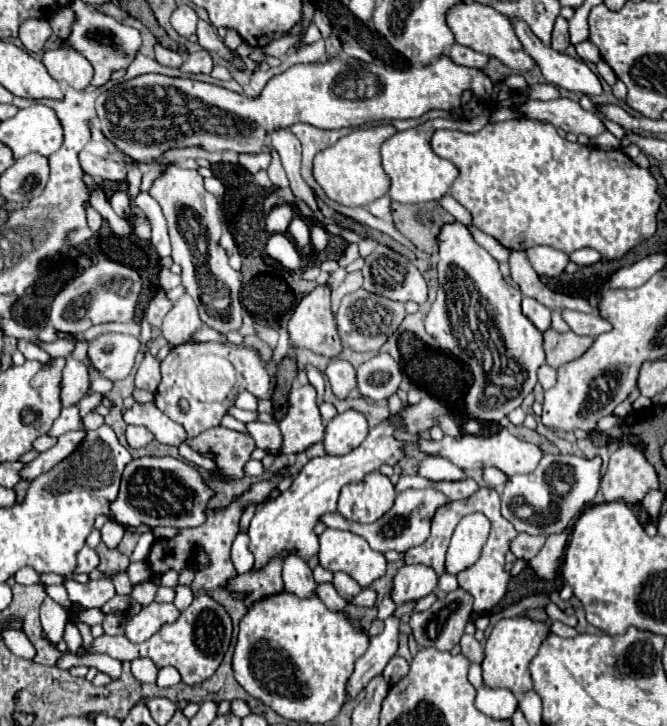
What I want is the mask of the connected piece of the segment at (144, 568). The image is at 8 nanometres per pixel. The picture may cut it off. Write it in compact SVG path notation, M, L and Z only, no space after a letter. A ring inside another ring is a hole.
M140 560L140 562L132 562L132 564L128 566L126 573L134 586L136 586L136 584L146 582L146 580L148 580L148 576L150 576L148 564L146 564L144 560Z

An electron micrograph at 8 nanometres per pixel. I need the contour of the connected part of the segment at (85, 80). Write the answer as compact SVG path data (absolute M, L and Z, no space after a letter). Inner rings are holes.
M48 50L44 52L42 64L52 78L66 82L74 90L86 90L94 76L92 64L82 54L76 54L76 50Z

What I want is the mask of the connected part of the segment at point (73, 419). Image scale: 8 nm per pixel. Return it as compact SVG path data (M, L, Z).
M70 406L70 408L62 408L60 416L54 420L48 434L58 438L58 436L62 436L62 434L66 434L70 430L80 430L80 428L84 428L84 426L82 426L80 416L78 416L78 406Z

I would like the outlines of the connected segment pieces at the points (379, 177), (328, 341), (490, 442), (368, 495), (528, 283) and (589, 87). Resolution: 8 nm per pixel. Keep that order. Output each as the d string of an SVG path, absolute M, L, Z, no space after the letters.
M382 124L372 128L358 128L340 138L334 146L322 150L314 158L314 178L326 192L326 196L342 206L366 206L380 196L388 194L390 180L384 174L380 162L380 146L394 134L394 126Z
M316 286L300 300L288 322L288 332L298 348L308 348L326 358L336 358L342 352L344 346L330 310L328 286Z
M502 428L498 434L494 436L472 436L472 434L464 434L460 440L452 438L452 436L444 436L440 442L434 440L422 440L418 438L420 448L428 454L440 454L442 458L448 458L452 464L456 464L458 468L486 468L486 466L494 466L498 470L502 470L508 478L512 478L512 474L530 474L540 458L544 456L544 452L530 442L524 442L520 438L516 438L514 434L510 434L506 428Z
M370 472L358 484L346 484L338 498L338 514L354 522L376 522L384 516L396 498L394 484L380 472Z
M524 252L510 254L510 274L512 274L512 280L520 286L520 292L524 296L538 300L540 304L544 304L550 310L570 308L570 310L578 310L578 312L592 312L592 306L588 304L588 300L554 292L546 284L542 284L542 280L538 278L538 274L532 270L530 262L526 260Z
M512 20L514 32L528 56L534 58L534 62L540 66L542 76L552 82L554 86L562 86L570 92L582 92L582 94L600 94L602 84L598 76L586 66L586 62L570 58L562 52L552 50L550 46L544 46L532 30L528 30L526 22Z

